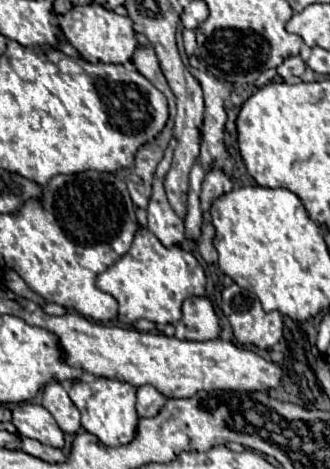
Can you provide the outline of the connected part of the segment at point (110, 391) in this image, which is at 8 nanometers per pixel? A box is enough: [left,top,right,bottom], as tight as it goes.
[69,378,139,446]

